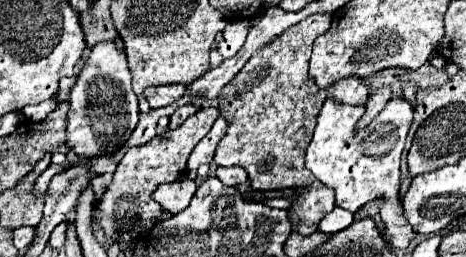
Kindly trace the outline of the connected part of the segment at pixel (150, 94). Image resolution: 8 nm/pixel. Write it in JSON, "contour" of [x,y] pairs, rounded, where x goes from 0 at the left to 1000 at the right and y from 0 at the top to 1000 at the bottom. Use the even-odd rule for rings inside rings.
{"contour":[[[345,331],[345,339],[311,346],[311,385],[320,393],[320,409],[328,424],[367,409],[371,393],[388,385],[393,370],[397,370],[397,339],[393,331]]]}

